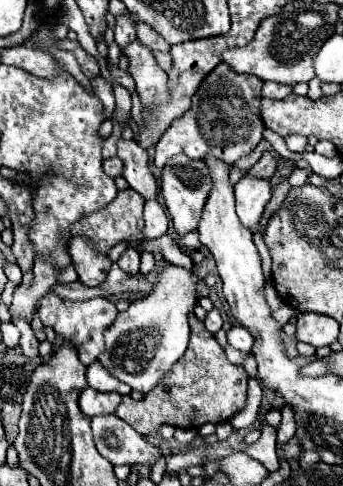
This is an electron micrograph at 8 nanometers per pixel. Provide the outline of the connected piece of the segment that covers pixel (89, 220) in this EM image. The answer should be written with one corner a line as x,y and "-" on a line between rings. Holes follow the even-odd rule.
131,188
121,190
117,194
117,198
111,204
107,204
103,210
89,214
81,222
75,222
71,226
71,236
85,236
85,238
89,238
95,244
95,250
99,254
107,254
109,250
122,241
140,242
144,228
144,204
145,200
135,190
131,190
-
123,194
127,194
127,196
123,196

